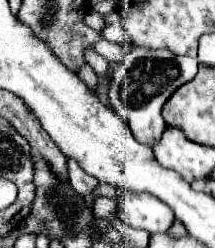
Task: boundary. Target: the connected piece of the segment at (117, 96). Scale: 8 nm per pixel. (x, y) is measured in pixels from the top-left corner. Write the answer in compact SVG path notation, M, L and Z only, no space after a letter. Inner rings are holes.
M133 49L131 53L125 55L121 65L117 67L117 73L121 73L121 79L113 79L109 87L111 105L115 113L131 125L135 139L153 149L153 143L157 143L157 139L163 135L167 127L161 117L161 109L177 87L195 77L197 59L191 57L181 59L167 49L157 49L157 51Z

